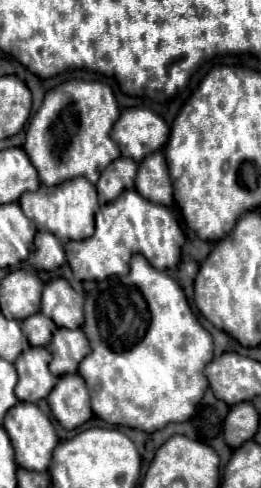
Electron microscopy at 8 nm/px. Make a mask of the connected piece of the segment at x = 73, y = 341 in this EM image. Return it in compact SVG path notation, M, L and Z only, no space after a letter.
M58 328L52 336L50 346L46 346L52 352L52 362L50 362L50 372L54 376L62 374L74 374L78 370L80 360L90 354L90 342L84 336L80 328L76 330L66 330Z

